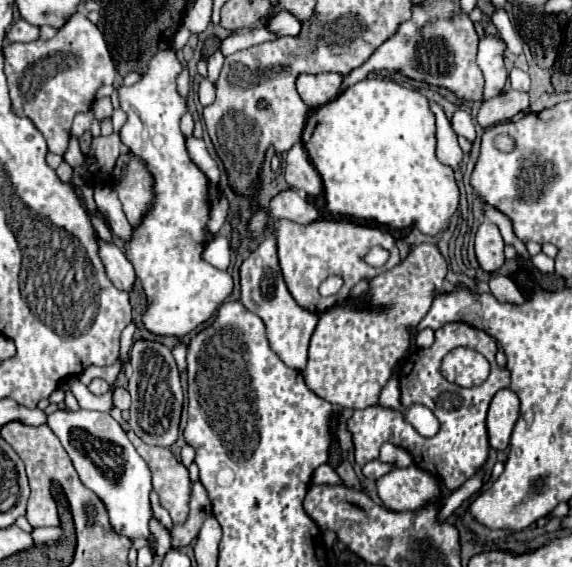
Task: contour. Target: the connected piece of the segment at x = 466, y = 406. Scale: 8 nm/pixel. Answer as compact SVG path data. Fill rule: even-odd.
M454 322L454 324L444 324L442 328L438 328L434 344L430 348L416 349L411 352L406 357L404 367L398 378L400 402L404 406L410 406L410 404L428 406L436 414L436 418L440 420L438 434L432 436L432 438L420 436L404 420L404 416L398 410L388 408L388 410L378 410L378 412L356 412L356 422L358 422L358 430L360 430L360 436L362 436L362 438L352 440L356 462L360 466L364 466L366 462L378 458L378 450L384 442L394 442L394 444L406 448L412 454L414 464L418 468L430 472L434 478L444 482L448 492L454 492L456 488L460 488L468 478L472 478L478 470L482 470L482 466L488 458L488 450L490 450L488 432L486 432L488 404L498 390L510 386L510 372L498 368L496 352L498 352L496 340L492 336L488 336L486 332L476 330L468 324ZM458 346L478 350L490 362L490 366L492 366L490 376L480 386L460 388L460 386L450 384L442 378L440 362L450 350L454 350Z

